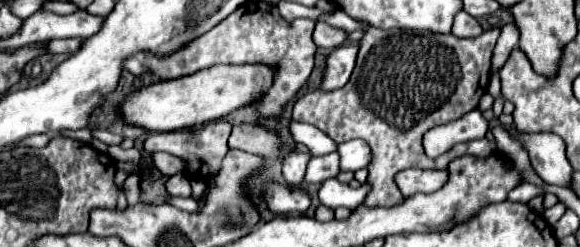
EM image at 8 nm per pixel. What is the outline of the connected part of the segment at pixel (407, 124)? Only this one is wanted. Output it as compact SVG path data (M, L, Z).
M371 27L359 41L359 55L351 81L333 93L311 91L299 97L293 105L293 119L315 125L335 143L345 143L357 137L365 139L375 155L375 161L369 167L367 181L371 183L371 193L367 195L365 205L393 205L393 201L401 201L403 197L393 181L397 171L409 167L447 169L447 165L459 155L487 157L497 149L493 141L477 139L459 143L441 157L429 159L423 153L421 139L431 127L449 123L477 109L479 99L487 93L491 55L499 31L499 27L491 27L475 39L431 33L429 47L429 33L425 31L381 31Z

